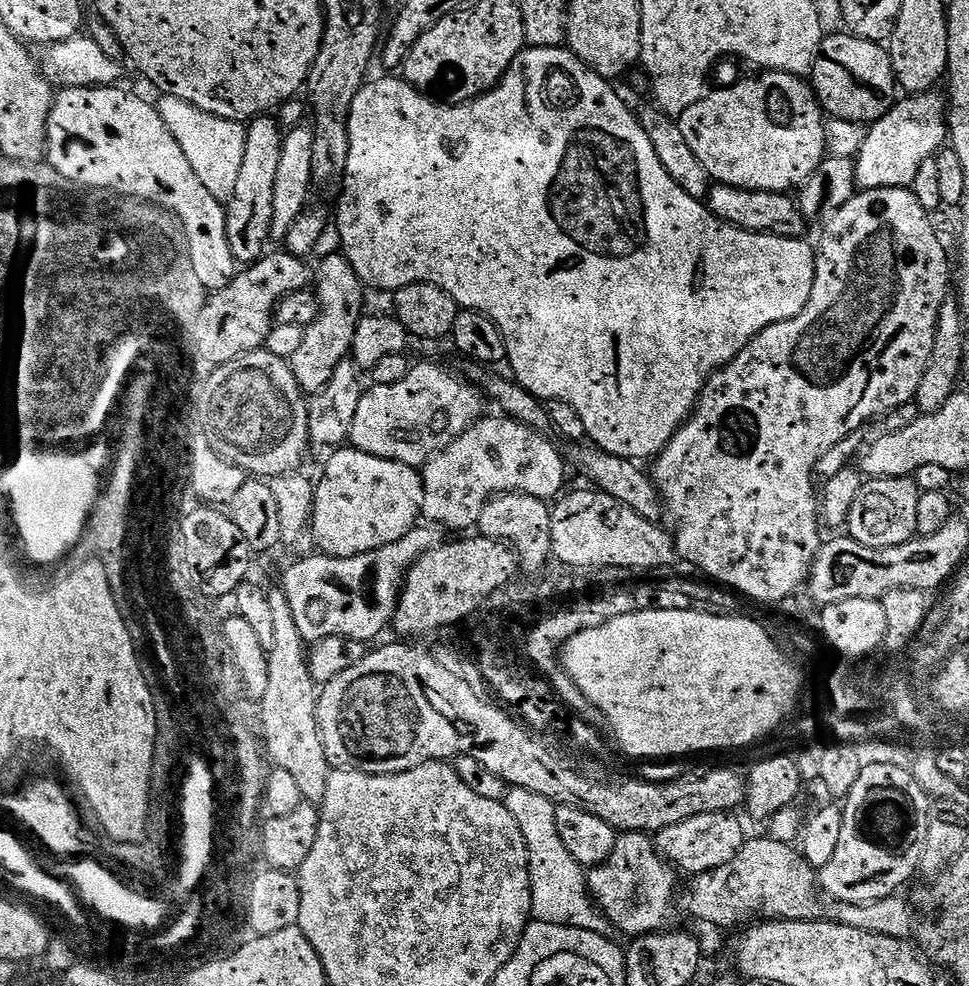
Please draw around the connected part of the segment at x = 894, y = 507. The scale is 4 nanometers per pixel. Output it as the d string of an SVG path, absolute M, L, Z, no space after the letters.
M882 476L861 483L858 498L854 498L854 504L850 506L847 535L867 548L893 548L905 544L917 535L916 518L920 493L914 480L907 476Z

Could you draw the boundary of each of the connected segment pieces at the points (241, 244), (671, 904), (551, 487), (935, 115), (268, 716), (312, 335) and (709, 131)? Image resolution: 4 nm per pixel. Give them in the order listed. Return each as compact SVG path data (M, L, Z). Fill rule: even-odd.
M271 115L258 116L247 125L247 129L242 171L238 174L234 194L226 201L226 238L240 266L255 264L265 255L267 248L264 247L272 240L274 177L278 175L278 158L282 158L284 145L281 125Z
M624 832L617 835L610 858L587 873L588 891L617 933L625 932L628 938L648 936L652 932L665 931L676 916L676 876L677 869L658 855L653 841L645 833Z
M485 415L477 420L461 436L454 438L450 446L437 452L427 464L423 465L424 507L422 516L425 521L441 524L445 530L464 528L468 524L468 512L475 513L485 508L494 496L505 492L526 492L531 496L539 497L540 500L551 501L565 491L564 464L566 468L566 460L562 452L559 452L547 440L549 437L530 426L519 424L517 420L512 420L508 416L495 415Z
M927 90L901 99L886 115L867 129L863 151L872 152L869 188L908 188L913 185L919 166L945 143L948 135L946 100L936 90Z
M274 590L268 592L268 597L270 598L270 611L272 615L272 620L274 621L274 642L267 648L268 653L268 681L266 682L266 694L265 702L260 708L259 723L264 728L264 738L262 734L262 740L265 744L268 743L268 750L266 746L266 752L269 756L272 755L272 760L277 769L285 771L294 778L294 781L298 784L298 788L301 790L303 799L308 802L320 802L323 801L324 795L326 794L326 782L328 781L328 773L330 771L330 761L326 750L324 749L324 743L320 737L320 723L316 717L316 701L318 699L318 685L314 682L314 678L310 674L308 669L308 652L306 651L306 641L302 638L302 634L298 630L298 622L294 622L294 614L290 610L290 602L286 598L286 594L282 590Z
M337 254L326 257L320 268L318 264L318 279L314 284L314 291L320 297L320 313L310 327L304 329L302 347L290 361L294 378L298 378L300 389L306 394L323 393L330 378L334 378L334 370L338 370L342 361L349 359L356 322L362 315L360 307L364 304L366 288L347 257Z
M767 70L756 75L760 76L740 80L717 92L709 91L701 100L694 102L690 110L678 117L678 123L682 138L686 138L690 150L698 154L698 162L706 166L713 181L735 188L749 188L752 192L787 193L792 190L788 188L795 189L803 185L825 160L826 116L821 108L812 108L812 101L817 96L801 77Z

